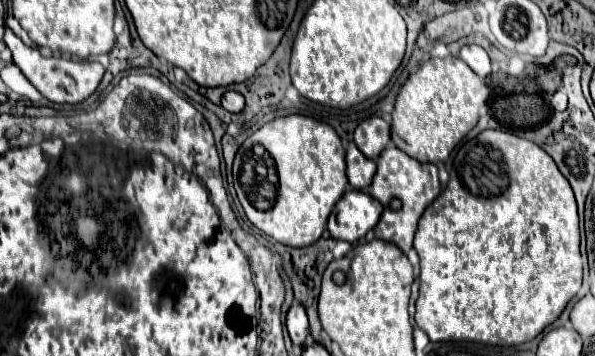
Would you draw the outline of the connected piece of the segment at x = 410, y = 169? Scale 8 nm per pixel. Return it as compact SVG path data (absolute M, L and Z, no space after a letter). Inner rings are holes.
M390 145L378 157L378 171L376 171L376 175L368 187L368 193L374 199L378 199L384 207L382 217L380 217L378 225L374 227L376 237L398 245L404 253L408 253L412 249L412 239L414 239L414 231L416 231L420 215L440 193L438 167L432 163L420 163L420 161L408 157L404 151ZM394 199L400 201L400 209L390 207L390 203Z

